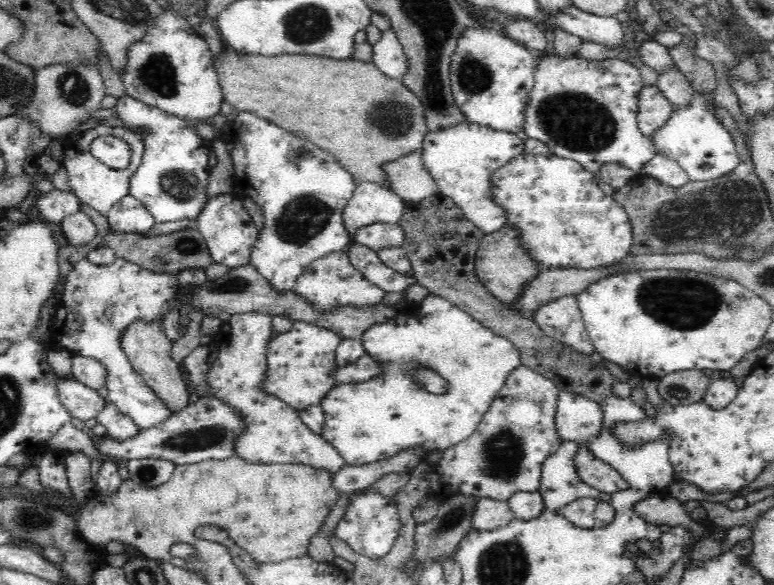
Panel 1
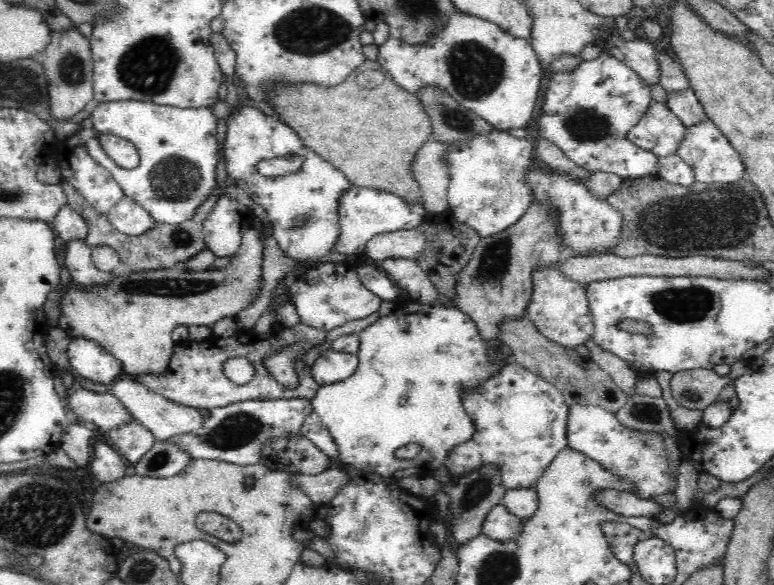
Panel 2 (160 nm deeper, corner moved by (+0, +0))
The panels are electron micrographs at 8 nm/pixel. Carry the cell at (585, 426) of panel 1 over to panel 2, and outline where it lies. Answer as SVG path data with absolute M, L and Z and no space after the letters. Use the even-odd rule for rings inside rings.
M572 405L567 420L567 444L570 448L600 463L606 471L628 483L628 492L654 501L656 496L675 494L678 470L670 467L664 435L625 427L613 412L594 405Z

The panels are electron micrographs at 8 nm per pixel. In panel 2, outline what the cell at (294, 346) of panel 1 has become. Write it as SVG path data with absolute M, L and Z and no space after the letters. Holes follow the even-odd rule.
M298 323L295 327L278 327L274 329L271 333L266 333L263 336L257 336L256 334L251 334L247 330L240 331L237 335L229 338L222 338L218 336L213 336L210 339L205 339L201 343L195 342L193 340L185 339L182 342L174 343L174 348L172 348L172 356L170 356L169 368L167 372L164 373L149 373L136 375L137 381L140 381L144 387L150 389L150 391L160 394L160 396L165 399L170 400L176 404L183 404L184 406L189 406L192 408L205 408L205 410L210 410L213 408L225 407L229 404L241 403L245 400L276 400L276 399L298 399L305 398L306 400L312 400L316 392L318 392L320 385L315 382L313 378L312 370L308 370L306 366L303 366L300 359L297 360L296 371L298 371L298 377L300 377L299 385L294 388L286 388L284 385L278 383L272 376L268 373L265 365L262 363L264 360L264 353L270 354L274 352L276 348L282 348L284 344L288 342L298 342L298 340L307 340L307 342L322 342L326 338L326 331L322 329L311 327L310 325ZM242 357L248 359L255 369L255 378L252 382L248 384L237 385L232 383L226 374L224 373L224 364L229 358Z

